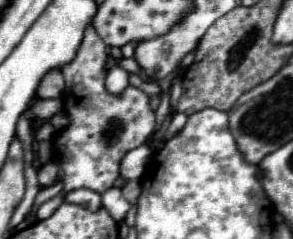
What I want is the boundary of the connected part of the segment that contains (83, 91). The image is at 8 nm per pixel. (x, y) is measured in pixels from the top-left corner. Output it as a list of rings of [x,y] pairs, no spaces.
[[[89,25],[85,29],[85,35],[83,35],[83,41],[77,49],[77,55],[75,59],[71,59],[71,63],[63,65],[61,73],[65,77],[65,83],[67,83],[67,97],[65,97],[65,111],[71,119],[71,123],[55,137],[55,157],[61,165],[61,171],[59,171],[59,179],[65,183],[61,195],[45,201],[39,209],[37,209],[37,219],[47,219],[53,215],[53,211],[63,203],[63,195],[71,189],[91,189],[91,191],[97,191],[97,193],[103,193],[105,189],[113,187],[113,181],[119,177],[119,161],[121,157],[143,145],[145,139],[155,131],[155,113],[149,105],[149,95],[137,87],[127,87],[121,95],[111,95],[105,91],[105,59],[107,59],[107,45],[101,41],[101,37],[97,35],[97,31]]]

